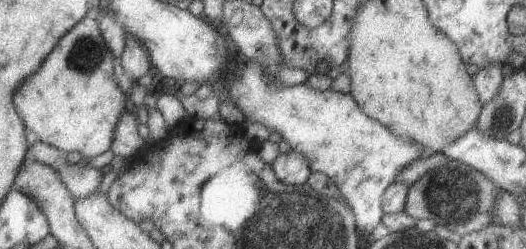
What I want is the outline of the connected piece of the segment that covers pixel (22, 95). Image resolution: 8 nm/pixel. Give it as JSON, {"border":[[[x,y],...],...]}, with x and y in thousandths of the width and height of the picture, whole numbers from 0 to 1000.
{"border":[[[162,68],[108,177],[86,273],[32,369],[32,442],[72,558],[120,610],[150,610],[167,647],[211,598],[241,386],[222,337],[219,229],[184,80]]]}

